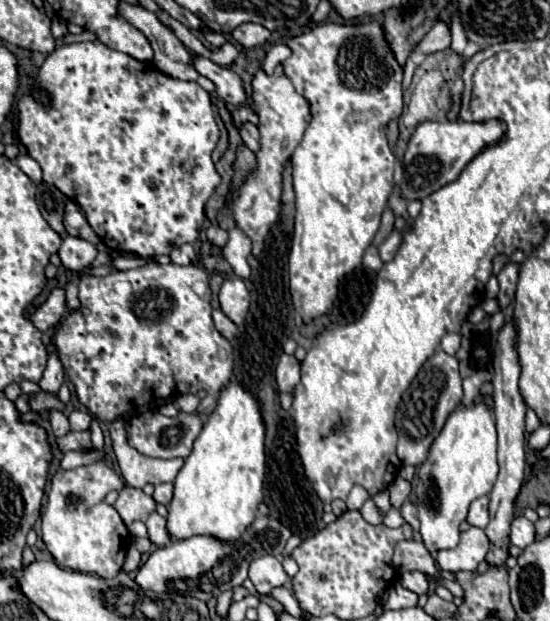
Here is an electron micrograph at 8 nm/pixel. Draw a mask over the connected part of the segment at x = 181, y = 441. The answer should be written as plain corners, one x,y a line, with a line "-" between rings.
147,410
147,412
141,412
141,414
137,414
129,420
127,442
137,452
141,452
145,456
151,456
151,458
177,458
177,456
187,458
191,454
193,440
197,438
197,434
203,428
203,422
205,422
205,418
199,412
187,414
187,412
179,410
177,416
167,418
167,416
159,414
157,410

